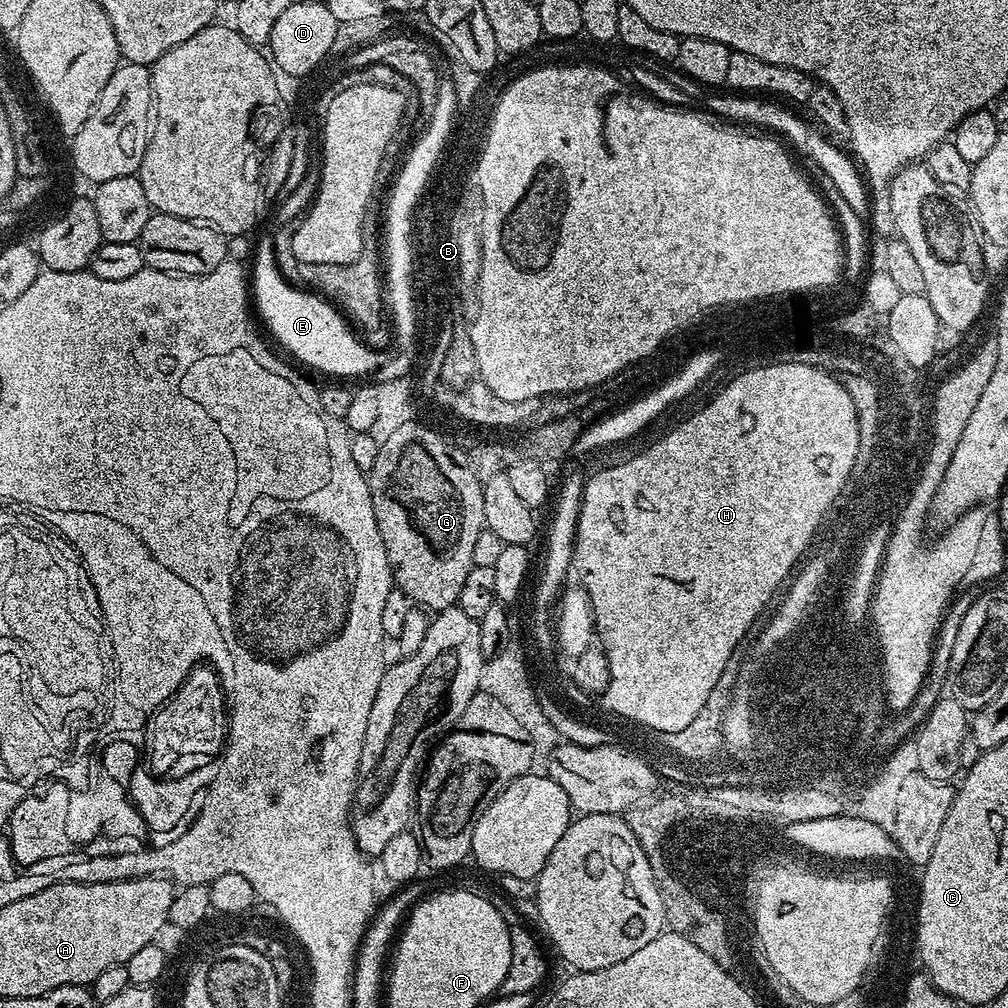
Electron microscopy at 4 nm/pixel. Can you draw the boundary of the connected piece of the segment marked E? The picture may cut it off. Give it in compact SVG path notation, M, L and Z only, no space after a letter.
M257 251L254 256L255 264L256 276L254 272L250 280L255 311L261 321L264 319L268 323L269 330L276 335L277 342L286 351L293 352L302 363L309 364L320 372L329 372L332 375L329 377L332 378L364 376L367 372L374 371L376 364L383 362L385 353L369 347L359 335L356 337L357 333L333 305L319 295L301 290L285 280L276 265L274 251Z

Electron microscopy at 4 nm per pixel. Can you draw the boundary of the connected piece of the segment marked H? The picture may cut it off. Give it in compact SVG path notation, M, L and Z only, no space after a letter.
M802 363L752 369L725 383L724 389L705 408L686 417L677 428L670 429L645 452L632 454L632 464L618 466L616 472L604 472L600 480L593 479L591 486L583 490L576 530L580 545L578 574L584 575L586 581L592 620L602 630L603 638L608 640L610 674L614 679L611 701L616 709L629 712L635 720L648 720L655 728L681 728L682 722L688 719L701 719L700 711L707 706L712 691L719 686L732 655L737 655L749 630L765 615L764 607L773 603L772 595L785 587L794 569L813 547L817 538L812 535L812 528L816 528L820 512L828 508L828 500L836 496L836 488L844 484L844 476L848 476L848 468L852 468L852 456L856 456L856 416L852 416L852 404L848 404L841 381L831 371L823 368L823 372L812 364Z

